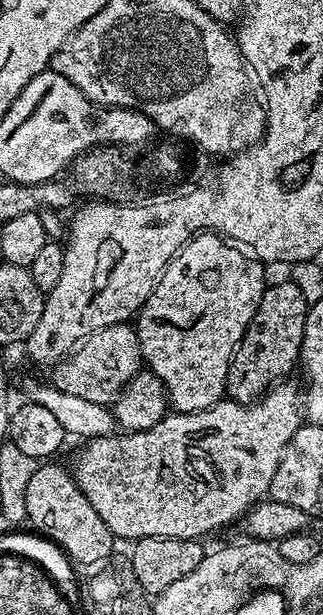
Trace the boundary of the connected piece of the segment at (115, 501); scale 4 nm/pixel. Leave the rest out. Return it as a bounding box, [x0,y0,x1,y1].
[71,380,303,540]

